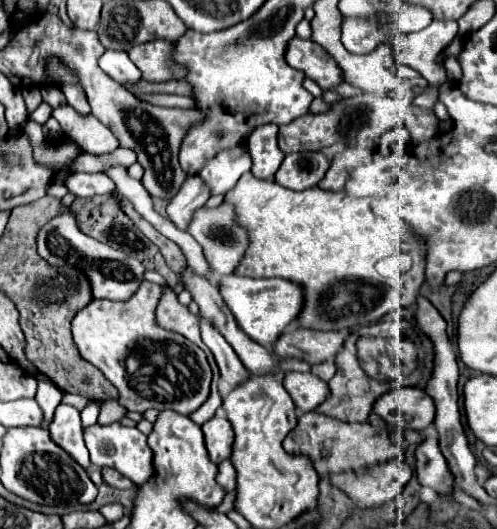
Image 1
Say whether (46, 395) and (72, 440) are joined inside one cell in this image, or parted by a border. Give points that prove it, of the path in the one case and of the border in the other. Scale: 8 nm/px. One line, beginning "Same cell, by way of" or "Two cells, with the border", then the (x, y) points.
Two cells, with the border (49, 430), (50, 426), (53, 424), (54, 421), (54, 414), (56, 408), (60, 403), (62, 403)

